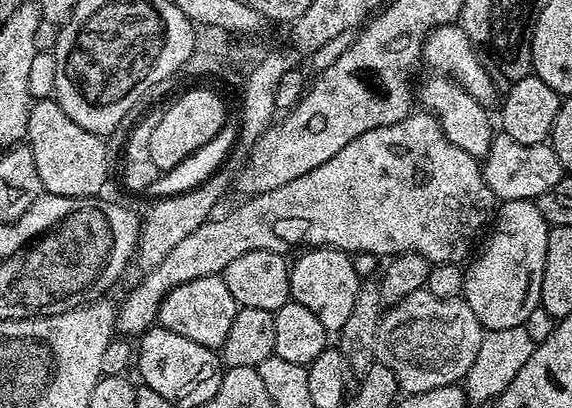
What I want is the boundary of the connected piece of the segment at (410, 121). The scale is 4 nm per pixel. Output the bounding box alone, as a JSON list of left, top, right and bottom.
[116,112,496,336]

